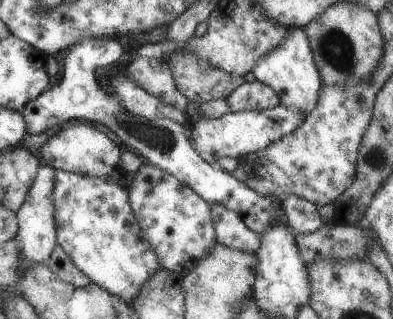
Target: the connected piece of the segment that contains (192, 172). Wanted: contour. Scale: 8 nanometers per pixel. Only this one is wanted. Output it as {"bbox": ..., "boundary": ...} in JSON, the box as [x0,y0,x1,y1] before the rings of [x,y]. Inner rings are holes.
{"bbox":[20,37,283,235],"boundary":[[[83,37],[63,51],[65,56],[63,56],[63,72],[59,84],[51,86],[34,99],[27,101],[20,110],[29,134],[49,133],[54,125],[69,120],[82,120],[85,123],[99,122],[109,128],[113,134],[118,135],[125,146],[135,148],[144,162],[165,169],[174,179],[186,184],[208,204],[223,204],[235,211],[247,228],[260,235],[264,232],[265,226],[271,225],[278,213],[283,212],[280,206],[281,198],[271,195],[261,196],[231,173],[205,162],[194,151],[188,136],[184,133],[184,128],[179,123],[168,118],[147,120],[145,117],[130,115],[113,93],[103,91],[95,79],[95,68],[111,64],[119,58],[121,49],[118,40]]]}

